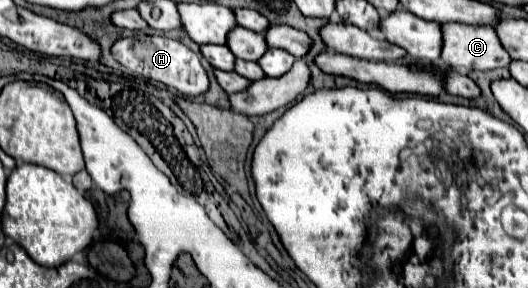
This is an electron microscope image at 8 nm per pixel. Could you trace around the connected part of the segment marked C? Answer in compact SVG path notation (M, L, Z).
M445 23L443 25L443 53L441 59L445 65L469 73L469 71L489 71L497 67L507 67L511 63L509 53L501 45L493 27L483 25L465 25L465 23Z

